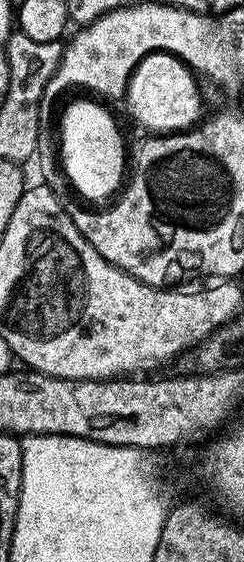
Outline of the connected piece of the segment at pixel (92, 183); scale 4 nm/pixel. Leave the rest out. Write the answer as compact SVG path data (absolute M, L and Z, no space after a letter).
M96 102L70 103L64 110L64 119L58 122L58 154L62 159L62 173L81 199L89 198L92 202L99 198L111 199L126 178L124 138L120 135L120 126L106 107L99 106L104 104Z

